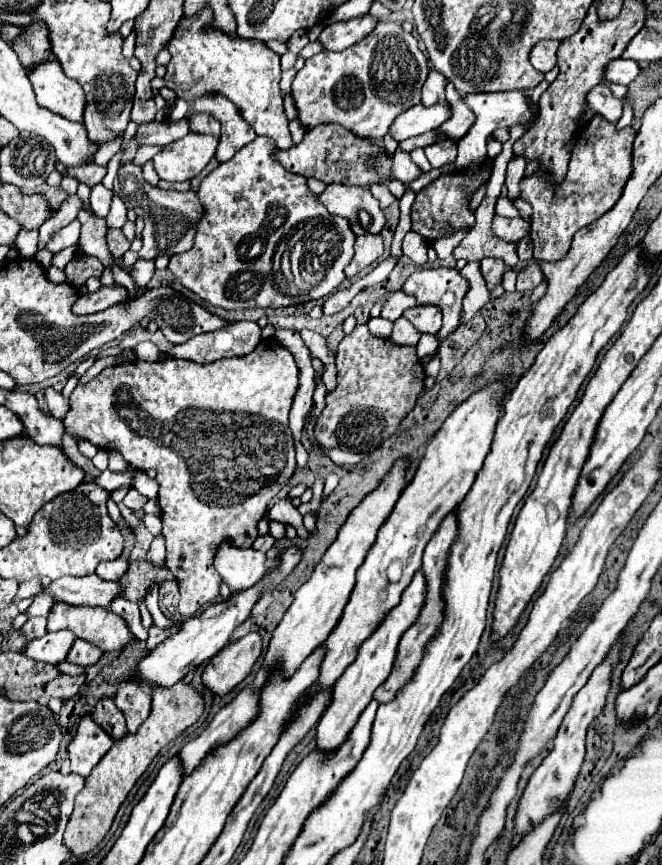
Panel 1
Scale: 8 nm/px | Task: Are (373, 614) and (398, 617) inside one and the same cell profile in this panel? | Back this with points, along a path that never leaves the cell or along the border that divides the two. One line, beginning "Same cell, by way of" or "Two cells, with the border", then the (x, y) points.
Two cells, with the border (371, 634), (382, 622), (382, 619), (385, 619), (387, 612), (390, 612), (390, 609), (393, 609), (400, 602), (401, 598)

